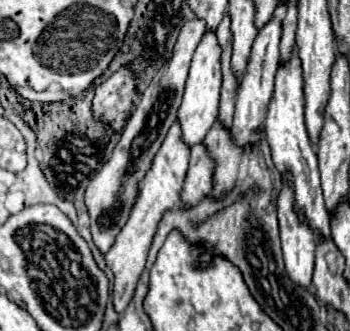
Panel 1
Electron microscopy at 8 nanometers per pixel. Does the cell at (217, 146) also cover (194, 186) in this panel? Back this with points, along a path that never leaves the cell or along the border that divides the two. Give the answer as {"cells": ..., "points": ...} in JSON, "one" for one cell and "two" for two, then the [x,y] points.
{"cells":"two","points":[[203,142],[206,147],[206,152],[209,152],[209,155],[214,159],[214,185],[213,190],[210,194]]}

